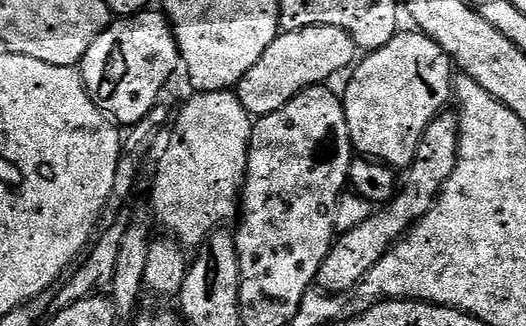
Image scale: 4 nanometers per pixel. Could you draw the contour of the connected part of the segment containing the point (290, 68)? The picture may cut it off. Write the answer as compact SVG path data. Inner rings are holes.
M315 26L294 32L282 31L263 50L263 58L243 74L236 86L239 102L249 111L250 116L260 118L267 114L275 114L275 110L283 110L291 98L295 98L303 90L325 86L332 76L341 71L352 69L359 60L359 49L356 42L341 28L335 26Z

